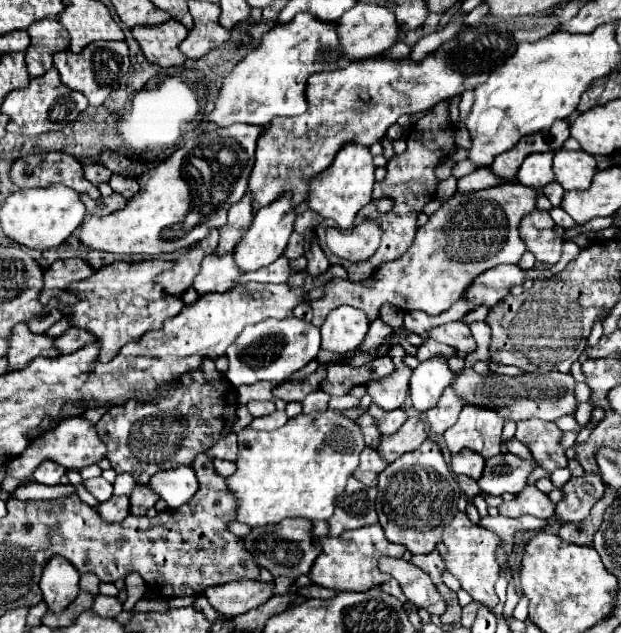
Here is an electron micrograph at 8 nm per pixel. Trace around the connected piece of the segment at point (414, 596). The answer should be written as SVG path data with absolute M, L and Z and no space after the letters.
M381 557L379 569L397 579L409 603L413 603L415 607L425 607L431 615L445 613L443 597L431 585L431 579L427 577L427 573L423 573L421 569L415 569L415 565L411 565L409 561L393 559L393 557Z

